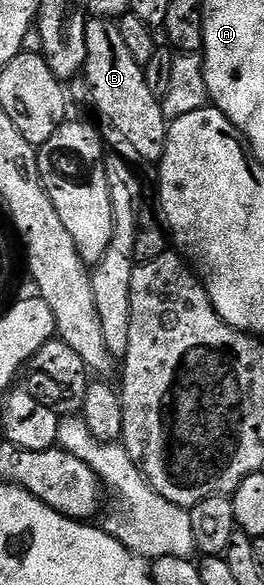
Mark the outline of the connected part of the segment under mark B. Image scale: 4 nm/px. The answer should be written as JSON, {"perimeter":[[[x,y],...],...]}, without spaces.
{"perimeter":[[[91,17],[85,26],[85,41],[87,53],[83,71],[91,101],[94,100],[99,112],[142,159],[154,160],[153,162],[161,161],[166,145],[168,121],[162,114],[161,103],[147,88],[144,69],[139,59],[129,53],[128,42],[120,35],[120,26],[107,17]]]}

